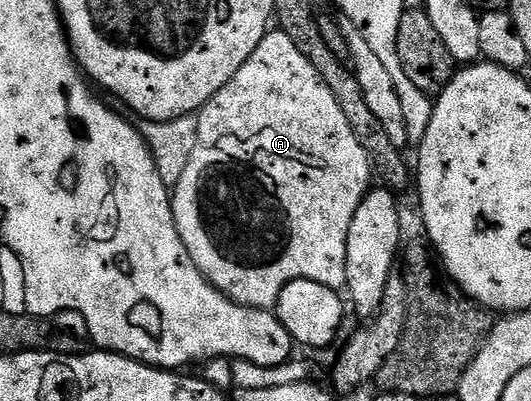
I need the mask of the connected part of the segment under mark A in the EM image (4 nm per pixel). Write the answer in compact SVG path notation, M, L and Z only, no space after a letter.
M277 29L268 31L256 47L255 53L252 53L248 61L236 71L235 77L202 107L198 121L196 149L193 150L192 157L188 158L188 165L185 166L179 183L172 188L170 201L180 241L184 241L184 249L188 249L188 257L192 257L196 269L200 269L202 276L217 291L224 293L233 303L245 307L273 308L278 302L282 287L297 279L316 281L320 285L341 292L346 285L348 229L352 225L352 217L356 217L356 209L362 204L367 191L371 190L372 168L370 159L352 132L348 119L341 112L336 97L333 97L332 91L328 89L327 83L316 72L312 63L300 53L300 49L296 48L286 33Z

